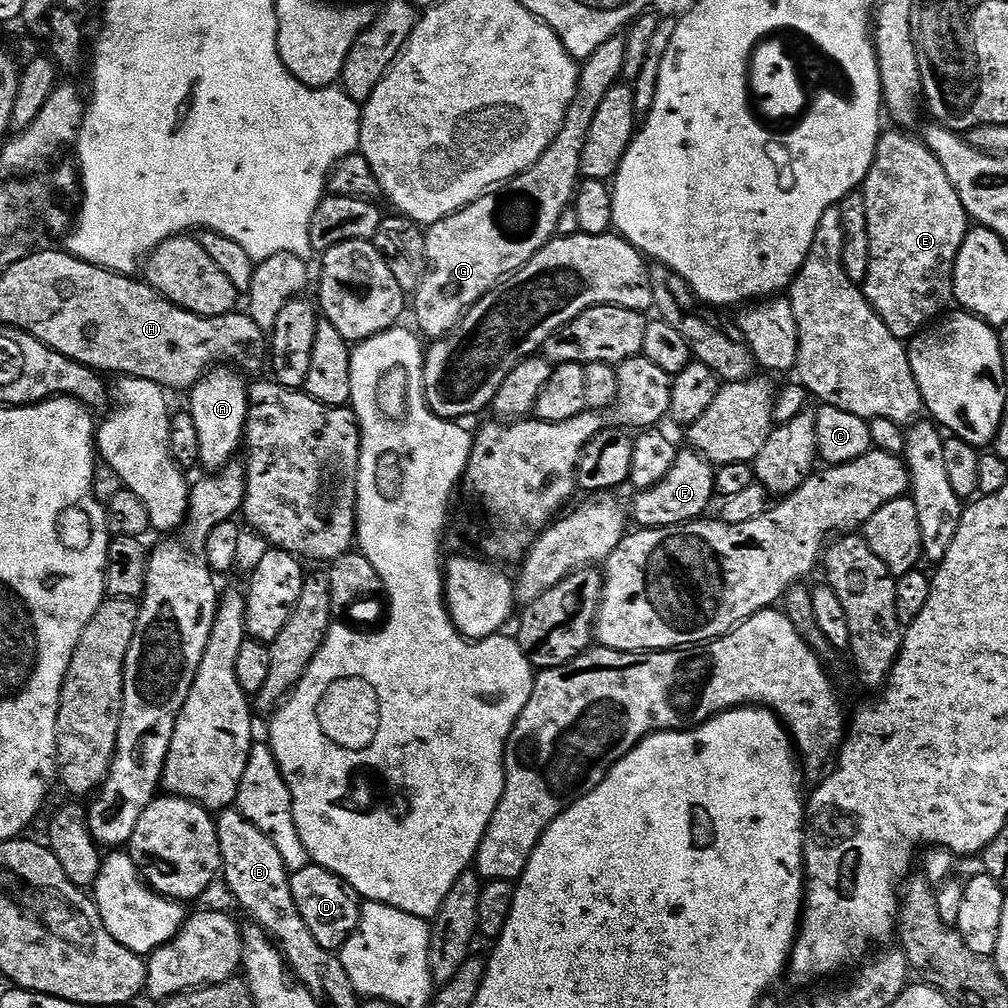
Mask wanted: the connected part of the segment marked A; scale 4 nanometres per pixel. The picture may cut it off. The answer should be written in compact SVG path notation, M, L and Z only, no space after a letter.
M213 366L187 393L187 412L194 418L198 429L199 467L204 470L219 470L233 463L244 443L244 427L248 417L249 381L244 381L235 367Z

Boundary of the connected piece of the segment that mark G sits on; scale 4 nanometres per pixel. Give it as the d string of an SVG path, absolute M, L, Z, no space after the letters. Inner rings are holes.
M612 36L590 58L579 65L580 77L574 90L574 102L570 102L570 110L566 110L566 118L562 122L562 130L550 142L550 146L522 174L513 180L499 185L484 193L482 198L475 200L470 206L442 218L442 222L431 225L426 232L426 274L419 284L419 290L414 293L414 316L418 322L417 329L430 340L440 339L448 335L456 327L461 317L481 298L496 287L501 280L514 275L519 268L526 266L538 250L546 247L556 236L558 218L573 203L576 189L582 179L582 150L586 147L586 137L590 134L590 125L594 123L594 114L598 114L598 106L602 106L602 98L610 94L615 84L621 83L626 62L624 49L625 37Z

